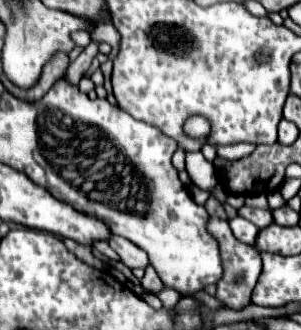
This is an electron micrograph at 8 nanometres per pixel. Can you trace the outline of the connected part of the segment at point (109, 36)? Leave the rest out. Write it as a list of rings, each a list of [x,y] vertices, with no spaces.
[[[111,21],[109,23],[99,23],[93,31],[91,31],[91,39],[97,39],[99,43],[109,43],[111,47],[113,47],[113,51],[111,51],[111,59],[113,59],[113,55],[117,53],[117,31],[113,29],[113,25],[111,25]]]

